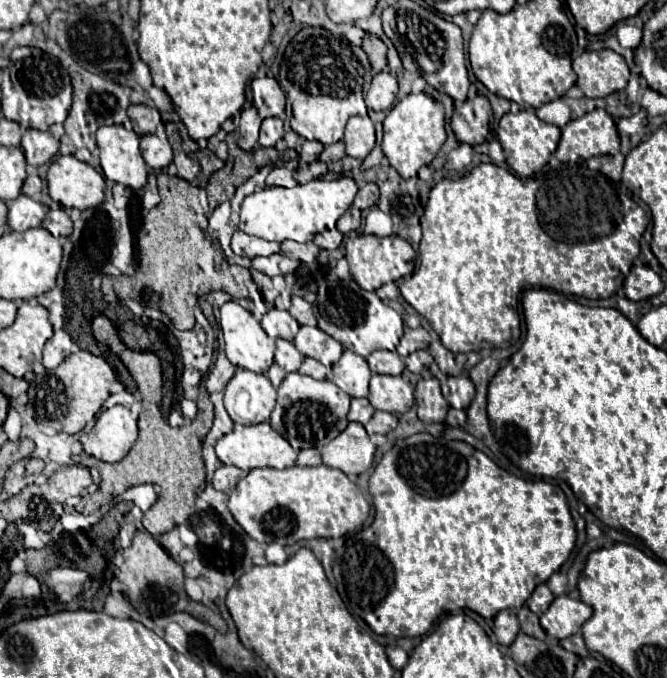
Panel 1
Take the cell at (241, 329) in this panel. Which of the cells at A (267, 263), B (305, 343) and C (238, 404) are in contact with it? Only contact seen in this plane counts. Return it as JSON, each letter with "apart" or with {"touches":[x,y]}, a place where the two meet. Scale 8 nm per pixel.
{"A":"apart","B":"apart","C":{"touches":[256,372]}}

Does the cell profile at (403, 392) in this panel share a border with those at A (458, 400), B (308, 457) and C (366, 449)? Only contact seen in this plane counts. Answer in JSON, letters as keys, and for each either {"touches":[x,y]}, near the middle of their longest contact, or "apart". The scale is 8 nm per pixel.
{"A":"apart","B":"apart","C":"apart"}

